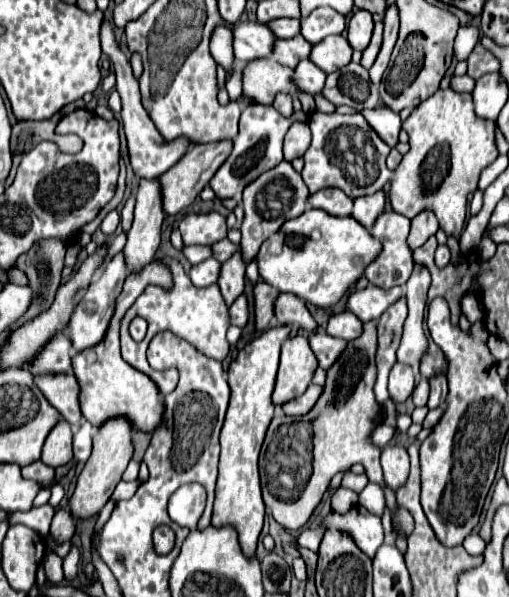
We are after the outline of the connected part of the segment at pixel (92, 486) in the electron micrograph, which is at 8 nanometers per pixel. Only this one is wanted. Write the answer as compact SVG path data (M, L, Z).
M125 416L109 418L97 428L97 434L93 436L93 452L77 478L75 492L69 500L69 510L75 518L89 518L89 516L99 514L99 510L111 498L117 482L121 480L121 474L125 472L125 468L133 456L133 442L131 442L133 430L135 430L133 424Z

